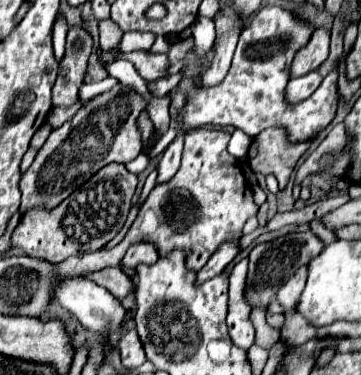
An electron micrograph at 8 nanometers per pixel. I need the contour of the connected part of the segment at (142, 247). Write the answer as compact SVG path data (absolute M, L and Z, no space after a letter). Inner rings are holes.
M137 241L137 243L133 243L127 249L127 253L123 257L123 265L131 267L131 269L137 269L139 263L149 263L151 265L157 259L159 259L159 253L157 253L157 247L153 243L149 243L149 241Z

